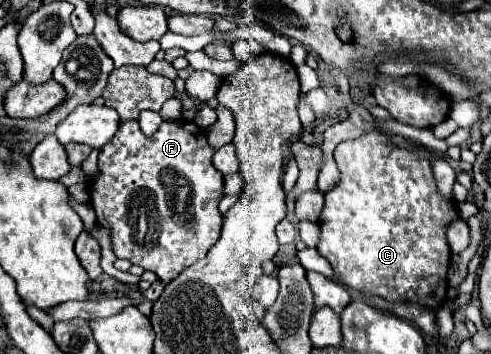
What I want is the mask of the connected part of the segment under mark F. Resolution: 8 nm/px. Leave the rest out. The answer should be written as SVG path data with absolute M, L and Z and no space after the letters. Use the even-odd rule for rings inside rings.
M137 120L119 126L111 142L99 152L99 176L91 184L91 206L97 212L97 222L111 230L117 258L155 272L161 282L171 282L211 250L223 226L223 216L219 212L223 174L213 166L213 154L215 150L207 144L205 130L187 120L163 122L153 136L145 136Z

